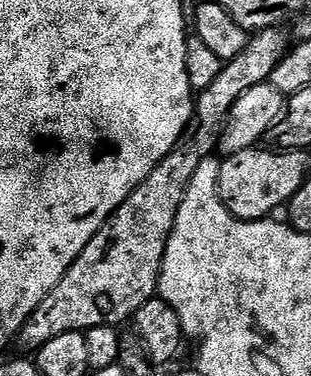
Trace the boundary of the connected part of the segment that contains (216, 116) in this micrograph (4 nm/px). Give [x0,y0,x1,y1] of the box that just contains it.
[19,27,291,350]

